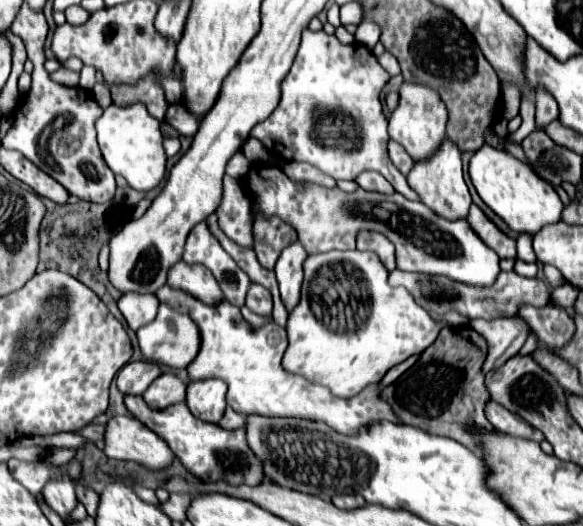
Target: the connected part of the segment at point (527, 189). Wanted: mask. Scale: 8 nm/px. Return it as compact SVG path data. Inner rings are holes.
M484 144L480 150L474 152L470 160L470 180L480 194L480 198L516 232L528 232L536 234L542 226L554 224L560 220L562 214L562 200L556 194L556 190L536 176L534 170L530 170L528 164L516 160L504 150L492 148Z

